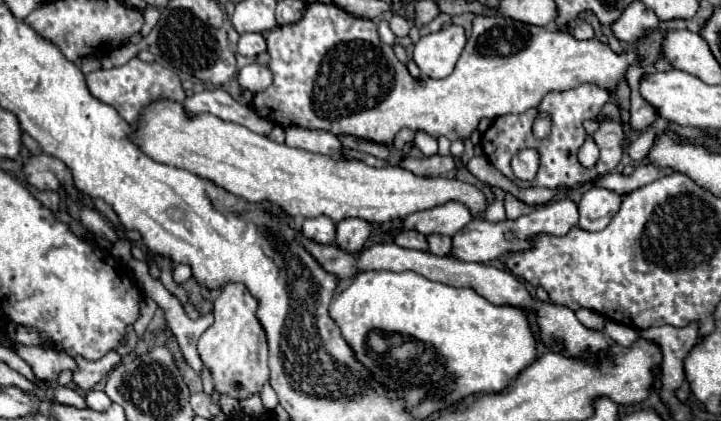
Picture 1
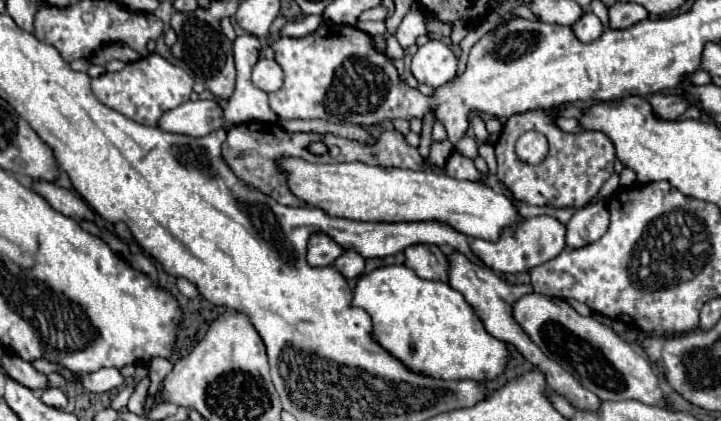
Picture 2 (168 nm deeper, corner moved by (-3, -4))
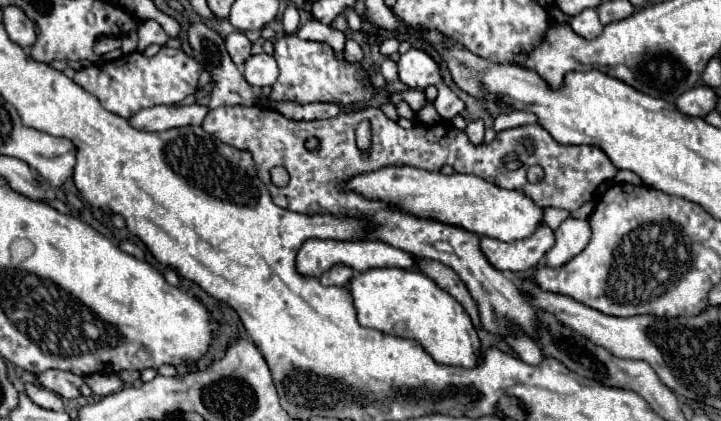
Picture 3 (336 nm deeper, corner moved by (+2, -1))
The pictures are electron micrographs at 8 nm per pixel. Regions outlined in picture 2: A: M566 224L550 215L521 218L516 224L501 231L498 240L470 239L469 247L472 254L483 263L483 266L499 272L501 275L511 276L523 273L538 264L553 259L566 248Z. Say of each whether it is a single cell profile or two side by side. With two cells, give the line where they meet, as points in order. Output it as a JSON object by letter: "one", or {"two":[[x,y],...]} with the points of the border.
{"A":"one"}

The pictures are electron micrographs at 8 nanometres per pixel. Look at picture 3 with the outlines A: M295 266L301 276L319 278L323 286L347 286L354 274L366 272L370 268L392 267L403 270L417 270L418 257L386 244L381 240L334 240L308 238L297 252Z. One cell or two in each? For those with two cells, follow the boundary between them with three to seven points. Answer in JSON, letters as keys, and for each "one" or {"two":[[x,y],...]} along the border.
{"A":{"two":[[355,273],[347,265],[336,263],[318,277]]}}

